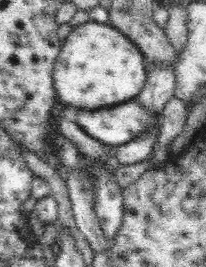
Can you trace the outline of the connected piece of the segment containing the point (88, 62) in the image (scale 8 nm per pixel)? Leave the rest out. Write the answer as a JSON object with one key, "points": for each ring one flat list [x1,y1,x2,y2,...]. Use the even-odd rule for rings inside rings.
{"points":[[90,19,74,27,62,41,53,72,55,93,63,106,78,110,95,110,133,100,147,79,143,59,142,51,120,29]]}

